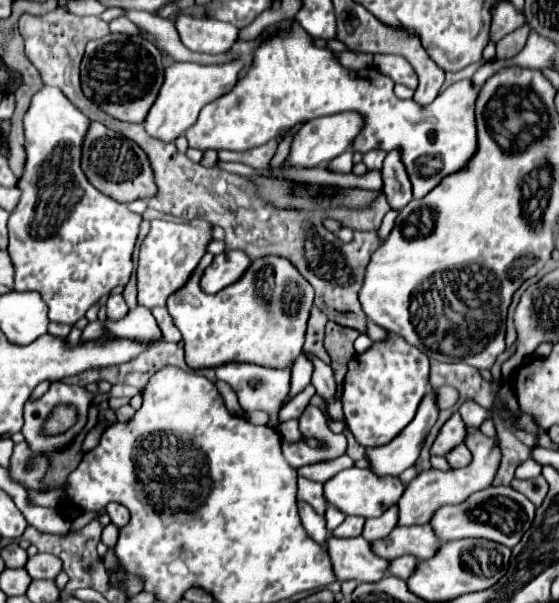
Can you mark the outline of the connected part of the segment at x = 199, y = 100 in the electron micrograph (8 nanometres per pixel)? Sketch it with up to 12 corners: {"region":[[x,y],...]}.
{"region":[[241,60],[173,62],[143,126],[175,142],[237,84]]}

